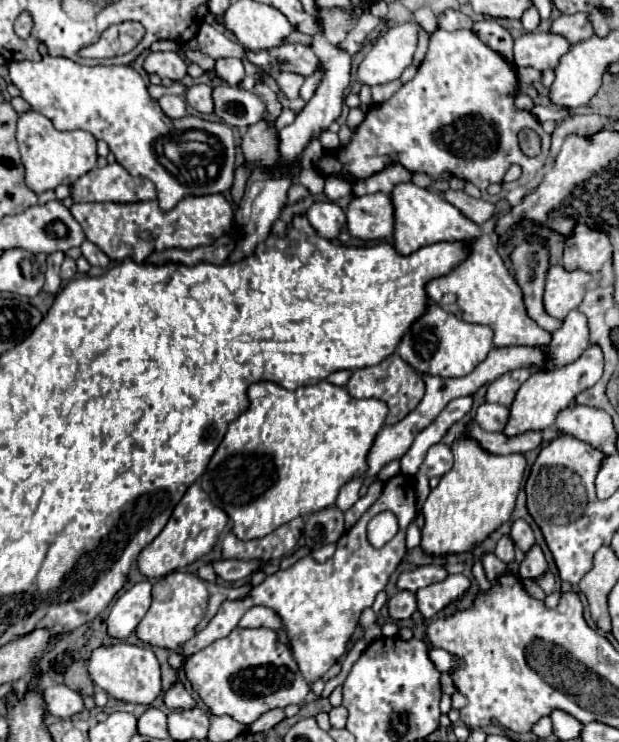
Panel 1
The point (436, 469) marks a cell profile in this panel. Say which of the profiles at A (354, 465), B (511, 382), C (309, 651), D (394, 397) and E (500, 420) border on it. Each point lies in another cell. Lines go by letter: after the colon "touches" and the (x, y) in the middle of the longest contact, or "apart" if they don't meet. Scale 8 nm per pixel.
A: apart
B: apart
C: touches (415, 494)
D: apart
E: apart

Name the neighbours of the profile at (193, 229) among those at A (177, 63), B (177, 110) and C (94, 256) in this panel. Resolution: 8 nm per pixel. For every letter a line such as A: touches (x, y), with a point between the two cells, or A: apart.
A: apart
B: apart
C: touches (99, 249)

